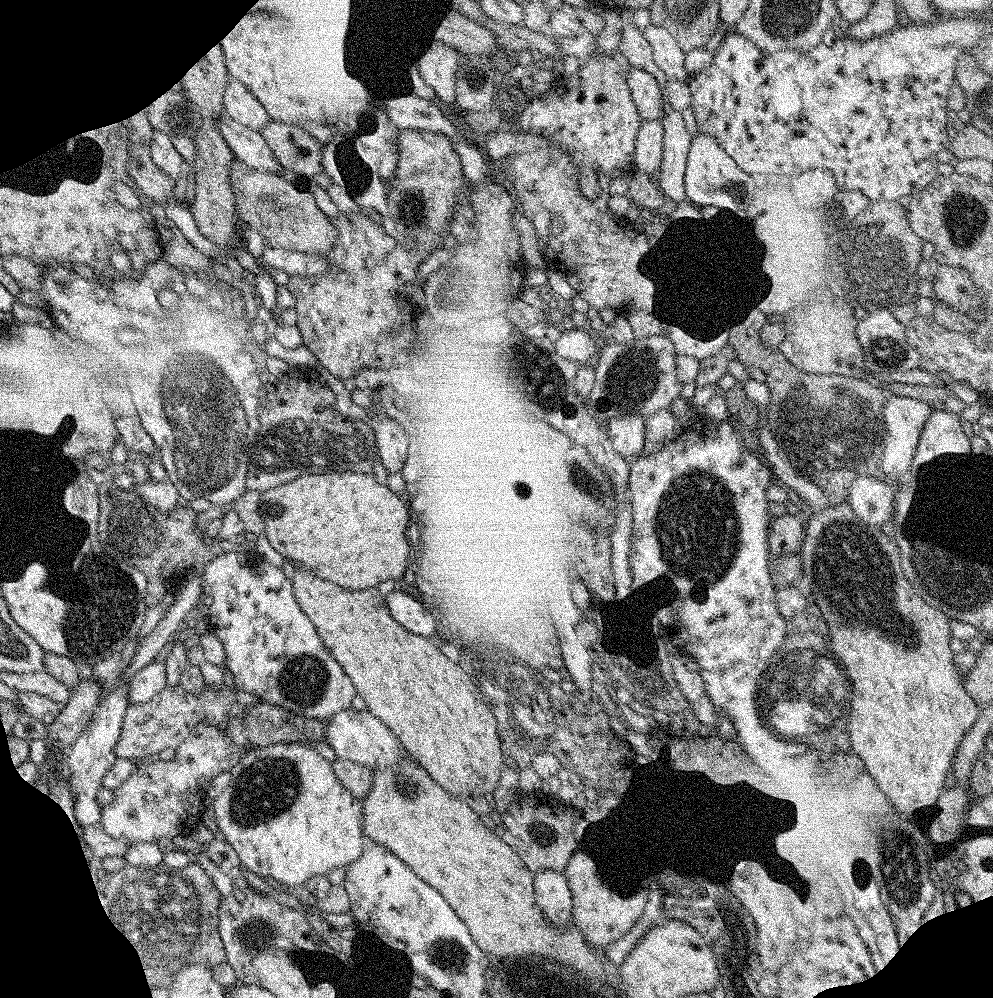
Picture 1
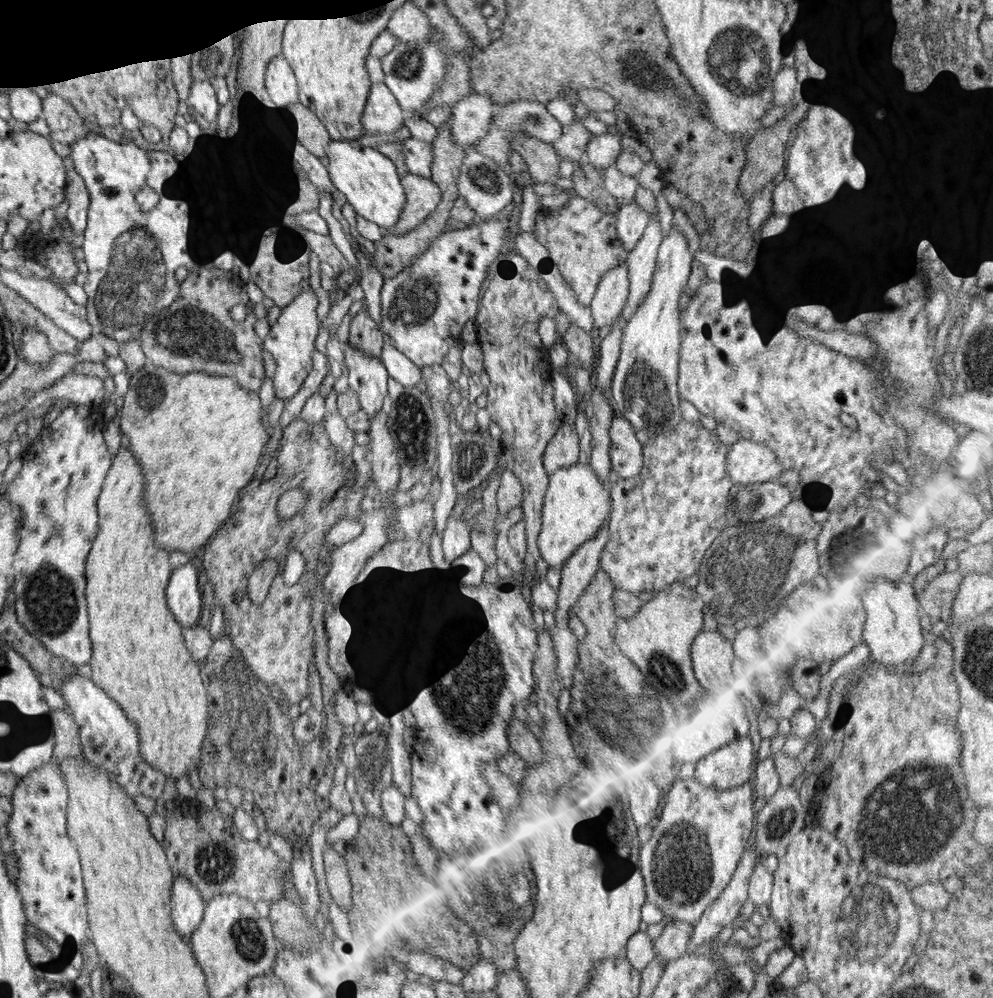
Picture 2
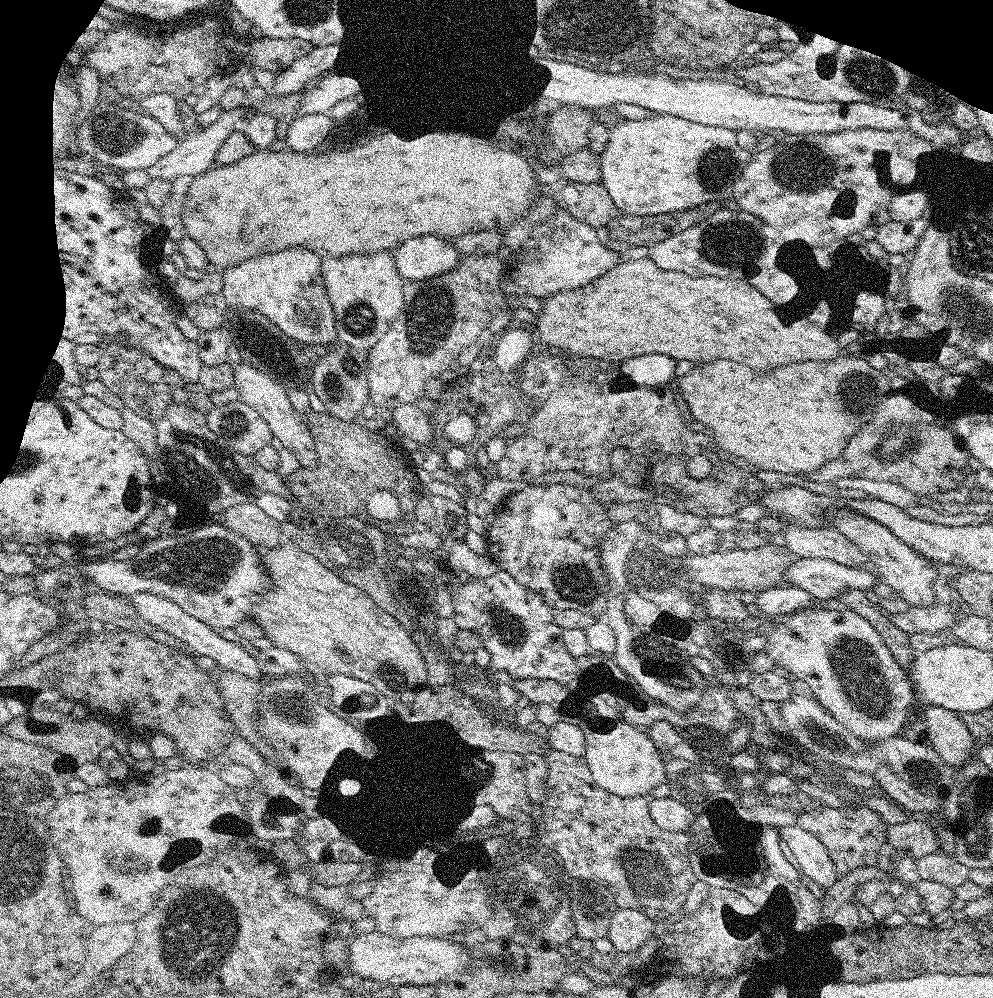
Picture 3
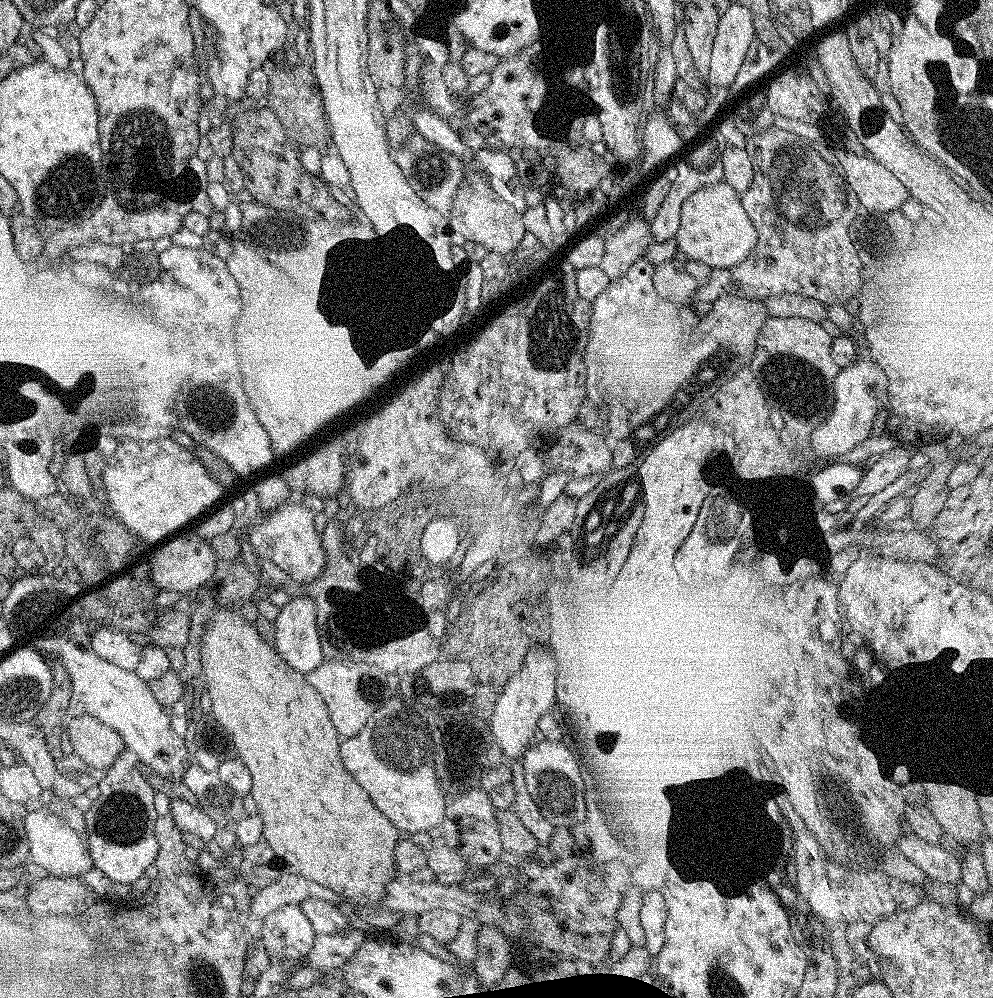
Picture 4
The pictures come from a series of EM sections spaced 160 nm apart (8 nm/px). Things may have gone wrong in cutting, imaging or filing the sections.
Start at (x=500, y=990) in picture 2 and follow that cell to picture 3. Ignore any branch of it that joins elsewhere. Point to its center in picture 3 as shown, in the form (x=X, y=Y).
(x=254, y=525)

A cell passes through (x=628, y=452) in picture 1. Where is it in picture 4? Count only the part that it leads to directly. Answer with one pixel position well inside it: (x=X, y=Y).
(x=586, y=249)

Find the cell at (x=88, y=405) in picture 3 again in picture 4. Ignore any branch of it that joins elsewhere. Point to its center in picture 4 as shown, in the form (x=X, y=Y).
(x=655, y=910)

